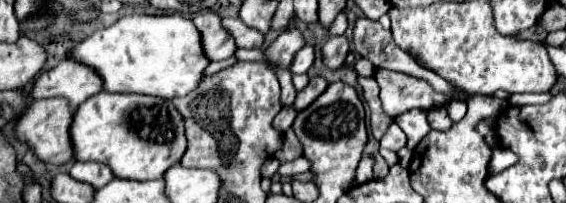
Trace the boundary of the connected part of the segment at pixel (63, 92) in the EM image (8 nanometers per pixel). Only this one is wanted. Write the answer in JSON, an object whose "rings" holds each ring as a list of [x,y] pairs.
{"rings":[[[66,58],[56,68],[42,72],[30,90],[32,100],[40,98],[66,98],[70,108],[80,106],[86,98],[102,90],[98,74],[78,66],[78,62]]]}

